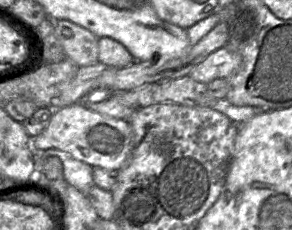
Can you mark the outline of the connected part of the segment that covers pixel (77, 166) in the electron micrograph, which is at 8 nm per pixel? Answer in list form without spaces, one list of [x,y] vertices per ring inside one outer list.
[[[49,148],[37,154],[59,158],[63,166],[65,180],[78,190],[84,191],[94,185],[94,168],[89,164],[76,160],[70,154],[56,148]]]

